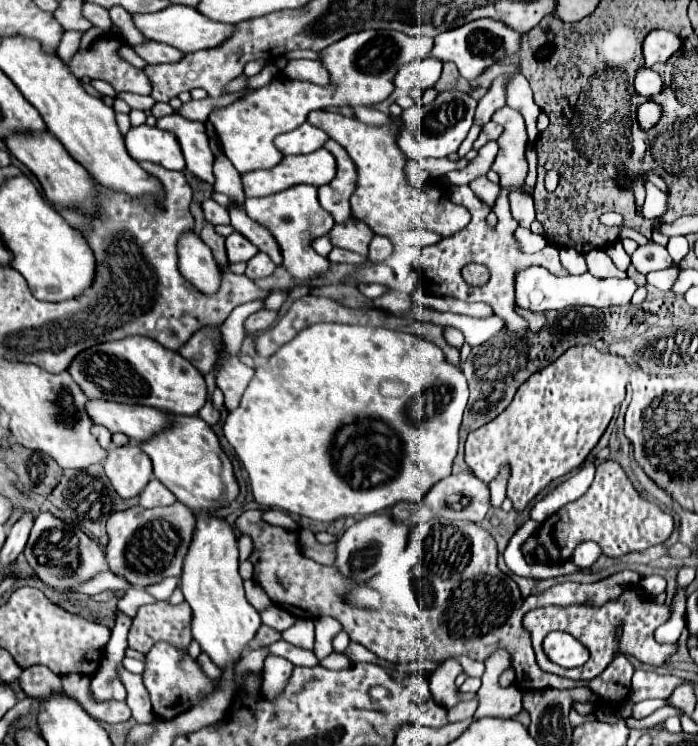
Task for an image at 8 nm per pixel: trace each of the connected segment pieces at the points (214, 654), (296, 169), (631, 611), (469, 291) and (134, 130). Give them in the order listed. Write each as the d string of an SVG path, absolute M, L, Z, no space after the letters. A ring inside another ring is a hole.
M198 516L180 586L192 608L192 638L200 644L202 652L208 654L220 670L238 664L262 620L258 610L246 600L242 576L238 574L236 536L226 522L210 516Z
M320 148L316 152L310 154L302 154L302 156L284 156L280 164L276 164L274 168L264 168L264 170L252 170L246 172L242 176L242 184L244 184L244 196L252 198L252 196L270 196L276 194L280 190L286 190L290 186L296 184L312 184L312 186L322 186L328 184L336 174L336 160L334 156L326 150Z
M638 585L627 586L624 590L624 594L614 600L614 602L608 602L604 604L602 608L588 608L588 606L568 606L568 608L538 608L538 610L532 610L524 616L524 628L530 632L532 636L532 648L536 652L536 658L538 658L538 664L542 670L546 672L552 672L552 674L558 674L558 676L566 676L566 678L574 678L574 680L592 680L594 676L598 676L604 666L610 664L614 652L624 652L624 654L632 654L636 656L638 660L642 662L650 662L654 666L662 666L666 662L666 658L670 654L676 652L676 644L658 644L654 640L654 630L664 624L670 617L671 613L666 606L654 606L652 600L649 597L642 596L642 592L639 590ZM622 624L622 640L620 644L616 644L616 638L614 638L614 628ZM552 630L562 630L562 632L568 632L572 634L574 638L578 638L588 650L590 650L590 660L580 666L580 668L562 668L558 664L554 664L544 648L542 648L542 640L548 632Z
M452 186L450 188L450 200L454 204L462 204L470 210L472 220L466 228L462 228L460 232L442 238L440 242L436 242L434 246L426 246L420 250L420 268L422 268L422 276L420 276L420 286L422 288L432 288L436 290L436 294L442 296L452 296L458 300L466 300L466 302L486 302L490 304L498 316L506 318L506 326L510 334L518 334L520 330L524 330L528 324L526 320L516 314L514 310L514 280L516 280L516 272L538 264L548 268L552 274L562 274L562 264L558 258L558 250L552 246L542 248L536 254L526 254L520 250L520 244L514 236L514 230L517 229L518 223L513 218L510 211L509 191L507 188L501 187L501 193L494 207L491 209L497 216L498 222L496 228L488 228L486 226L486 216L490 212L488 204L482 202L472 190L470 186ZM470 264L484 264L490 270L490 280L484 286L470 286L464 282L460 270Z
M140 124L132 126L124 136L128 154L136 160L150 160L168 170L184 170L184 156L180 144L172 132L164 132L156 126Z

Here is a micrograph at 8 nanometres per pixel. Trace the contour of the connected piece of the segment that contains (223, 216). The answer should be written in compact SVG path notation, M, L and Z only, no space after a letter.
M204 200L202 204L202 210L204 210L204 216L208 222L212 224L228 224L230 222L230 216L228 216L228 210L222 208L220 204L216 204L214 200Z

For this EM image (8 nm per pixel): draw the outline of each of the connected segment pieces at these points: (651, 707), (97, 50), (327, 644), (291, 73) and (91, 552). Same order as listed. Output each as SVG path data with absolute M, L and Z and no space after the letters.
M644 700L644 702L634 704L632 716L634 716L634 718L642 718L642 716L652 714L656 708L664 708L664 706L670 706L670 704L668 704L666 700Z
M104 34L92 48L78 52L70 62L70 70L76 78L106 80L116 92L150 94L152 86L140 68L120 58L116 50L122 42L114 34Z
M328 616L316 618L316 620L314 620L314 626L315 643L313 651L316 652L316 658L318 658L318 660L324 660L328 654L334 652L332 640L334 640L334 636L342 630L342 626L340 626L338 620L328 618Z
M290 60L288 66L284 68L284 74L294 80L308 80L312 84L328 86L328 70L320 60Z
M40 512L40 516L36 518L24 556L32 564L38 578L56 592L74 590L80 582L90 580L92 576L108 568L104 550L96 540L86 536L78 526L66 524L50 512Z

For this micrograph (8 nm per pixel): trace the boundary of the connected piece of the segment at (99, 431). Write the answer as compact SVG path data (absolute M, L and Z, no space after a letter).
M94 424L94 426L92 426L92 434L98 438L98 442L100 442L102 448L108 448L108 446L110 446L110 438L112 438L112 434L110 434L104 426Z

